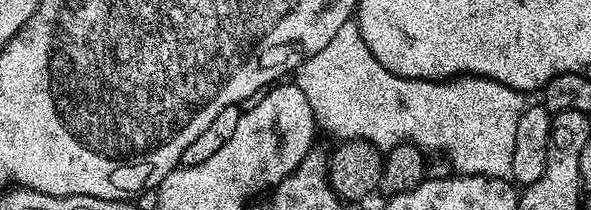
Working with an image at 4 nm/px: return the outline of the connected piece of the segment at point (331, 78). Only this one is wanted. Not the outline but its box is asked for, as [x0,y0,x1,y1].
[295,20,527,179]

